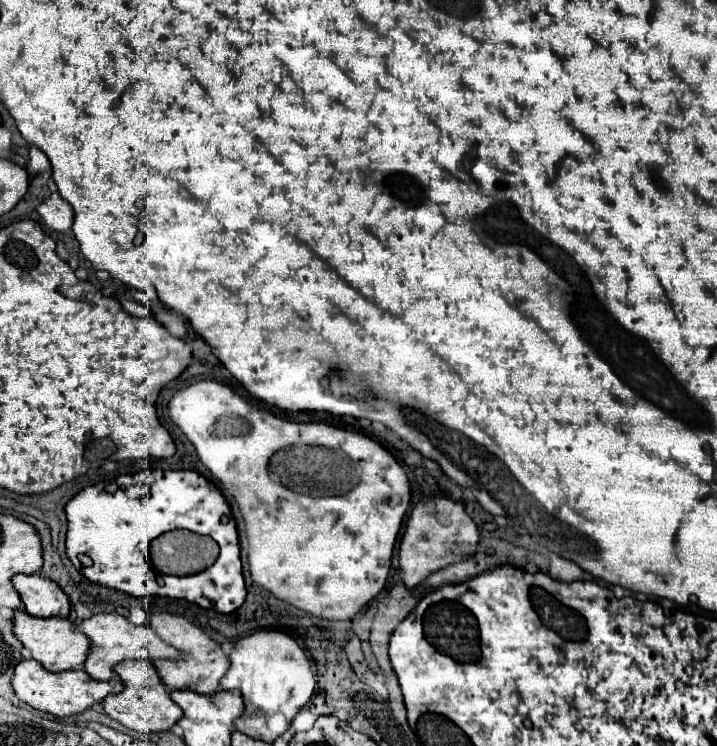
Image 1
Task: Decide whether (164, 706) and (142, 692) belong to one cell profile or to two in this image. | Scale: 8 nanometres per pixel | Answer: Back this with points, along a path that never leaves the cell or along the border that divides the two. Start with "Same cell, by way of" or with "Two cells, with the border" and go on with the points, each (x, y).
Same cell, by way of (154, 699)

